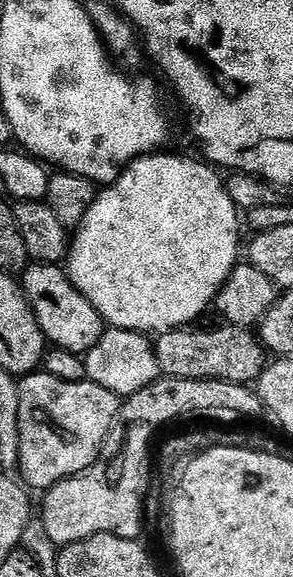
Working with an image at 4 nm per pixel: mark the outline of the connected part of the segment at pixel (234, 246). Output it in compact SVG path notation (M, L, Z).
M168 153L148 154L144 158L136 159L129 166L125 166L120 171L116 182L105 185L97 193L86 212L86 216L80 222L80 225L75 227L70 238L66 273L68 279L72 281L72 287L78 292L82 292L82 296L86 296L86 300L90 300L90 304L94 304L94 308L104 317L104 321L109 327L117 330L139 330L141 332L156 330L155 332L163 332L191 327L195 323L192 321L195 318L202 317L215 303L216 297L220 295L220 290L226 284L226 280L232 275L232 270L238 265L239 258L236 257L239 254L241 257L242 254L242 242L240 246L242 214L241 211L236 209L234 200L228 194L225 179L223 177L220 179L219 176L221 177L221 175L207 161L199 160L200 162L195 162L192 158L179 158L176 154Z

